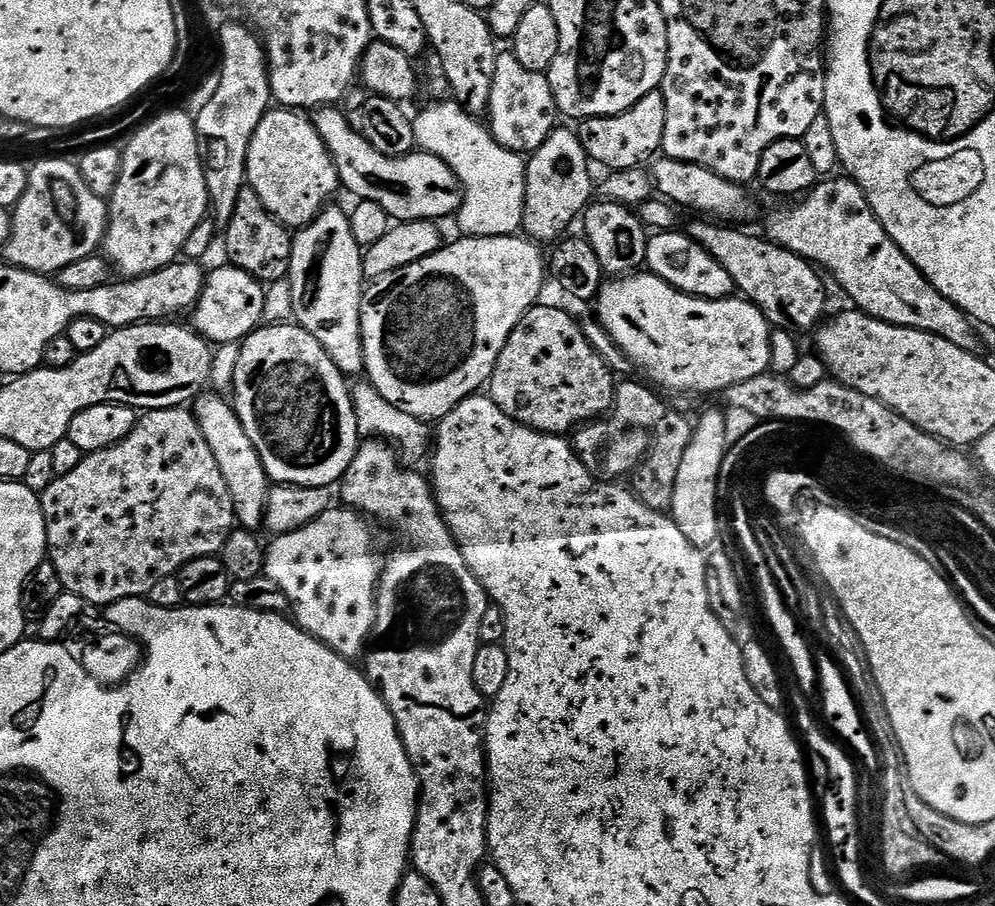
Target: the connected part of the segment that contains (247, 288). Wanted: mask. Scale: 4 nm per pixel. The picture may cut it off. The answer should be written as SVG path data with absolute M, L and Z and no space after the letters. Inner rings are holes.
M225 266L207 273L204 293L190 313L191 327L213 345L239 345L251 332L261 327L264 316L265 285L255 280L246 270Z

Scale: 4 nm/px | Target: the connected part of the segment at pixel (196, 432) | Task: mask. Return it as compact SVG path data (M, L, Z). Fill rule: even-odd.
M187 407L179 408L154 408L145 411L136 421L136 428L122 442L118 442L112 448L101 452L89 452L81 459L74 470L65 476L57 476L51 486L40 496L40 505L46 518L46 530L48 531L48 556L50 564L56 567L60 575L63 587L69 592L78 594L85 605L104 604L111 606L126 598L144 598L159 586L163 580L168 580L172 575L179 573L188 564L196 560L216 558L223 553L224 543L228 535L237 527L238 521L234 514L234 502L230 498L230 486L226 486L226 478L222 476L222 470L218 468L218 462L214 460L214 450L210 450L210 442L202 434L200 424L196 421L195 411Z

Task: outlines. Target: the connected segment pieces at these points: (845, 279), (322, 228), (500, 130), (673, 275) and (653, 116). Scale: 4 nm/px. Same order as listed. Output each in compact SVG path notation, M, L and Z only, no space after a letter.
M828 178L823 182L817 183L815 187L811 189L799 202L793 206L789 212L776 212L768 220L768 232L766 232L767 239L772 243L780 245L782 248L787 248L789 252L793 252L796 256L800 256L801 259L808 261L813 266L819 266L825 268L834 279L840 283L840 288L853 300L855 307L859 311L863 312L866 316L873 316L875 320L881 320L887 324L892 324L895 328L917 328L923 332L929 332L935 336L941 336L946 338L946 342L954 342L954 346L959 348L971 349L972 345L972 327L974 327L973 321L965 314L960 308L955 308L949 300L942 294L938 294L938 290L934 290L931 284L920 275L918 269L912 265L910 258L906 258L906 254L899 246L893 242L890 238L890 234L886 234L886 230L878 222L878 218L872 213L872 207L868 204L868 200L864 197L864 191L859 188L856 181L851 178L843 178L844 180L832 180L836 178Z
M325 207L306 227L299 229L292 238L290 270L286 287L292 291L292 312L295 323L305 328L330 354L345 377L356 378L365 371L364 342L360 337L360 307L364 301L366 277L364 275L364 252L354 242L354 230L350 230L349 213L340 208Z
M497 55L486 120L494 139L511 152L531 154L539 150L558 127L556 99L547 75L526 70L526 66L522 66L516 56Z
M680 230L649 235L646 268L652 275L662 278L688 296L701 296L704 300L727 300L736 292L736 283L730 274L722 270L720 263L705 248L698 246L698 242Z
M657 90L646 94L646 98L617 116L595 116L581 120L578 135L593 165L601 164L604 170L614 172L641 167L644 159L652 155L655 157L664 143L664 95Z

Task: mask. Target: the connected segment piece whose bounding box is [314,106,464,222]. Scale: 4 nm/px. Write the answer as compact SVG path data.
M336 106L317 108L314 112L314 123L322 142L332 154L332 161L340 175L340 183L343 191L353 192L357 201L369 200L378 202L382 210L391 216L393 221L403 222L405 220L434 220L443 221L443 216L455 217L460 211L460 204L464 201L464 187L458 182L454 170L429 152L413 150L406 156L387 156L378 150L374 150L372 143L364 137L363 131L352 129L352 124L340 113L341 109Z

